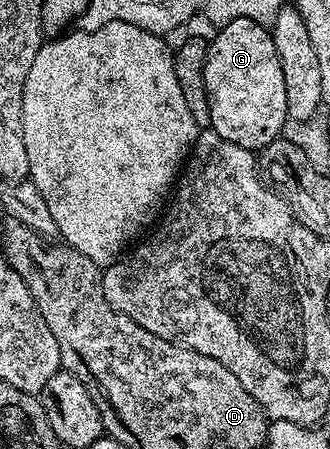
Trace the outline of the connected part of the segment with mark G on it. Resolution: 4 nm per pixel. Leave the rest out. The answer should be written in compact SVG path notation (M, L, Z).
M236 18L221 25L212 39L204 62L210 128L220 138L236 142L236 146L260 150L268 142L279 139L283 135L282 127L288 124L284 70L280 70L271 29L252 18Z

